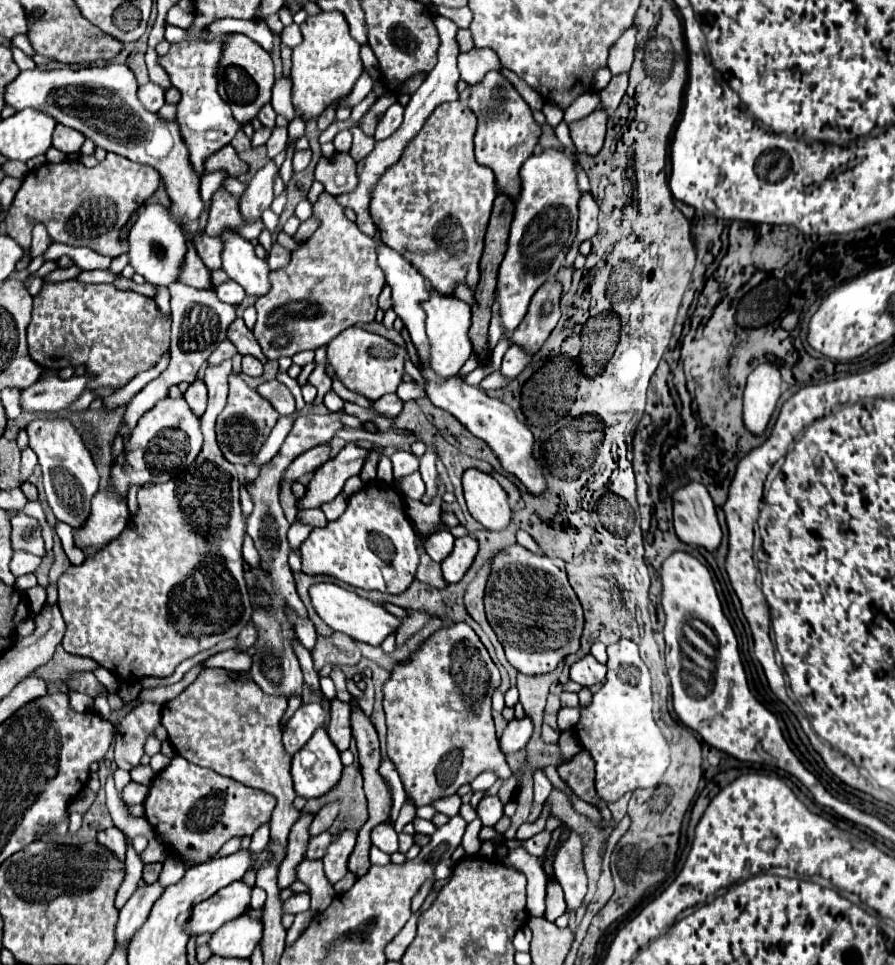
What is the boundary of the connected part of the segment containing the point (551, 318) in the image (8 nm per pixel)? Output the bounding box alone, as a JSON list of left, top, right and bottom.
[511,281,561,355]

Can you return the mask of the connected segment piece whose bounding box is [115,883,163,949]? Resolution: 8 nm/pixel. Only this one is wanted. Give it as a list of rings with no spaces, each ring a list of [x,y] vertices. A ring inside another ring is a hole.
[[[159,883],[153,885],[141,885],[131,895],[131,899],[123,905],[119,911],[119,921],[115,927],[115,941],[119,947],[129,949],[131,937],[141,929],[141,925],[147,921],[153,903],[161,897],[163,887]]]

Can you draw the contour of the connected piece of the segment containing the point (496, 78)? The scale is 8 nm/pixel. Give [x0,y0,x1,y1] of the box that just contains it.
[469,71,541,197]

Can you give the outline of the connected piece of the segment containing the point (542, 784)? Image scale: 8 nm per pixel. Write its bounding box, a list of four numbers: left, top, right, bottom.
[529,769,553,821]

